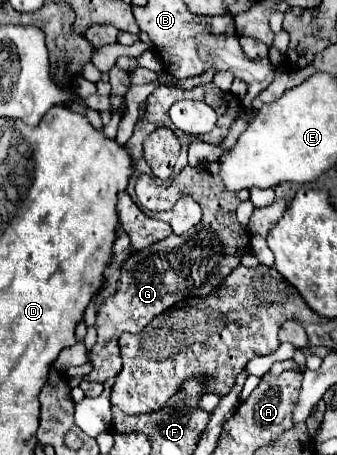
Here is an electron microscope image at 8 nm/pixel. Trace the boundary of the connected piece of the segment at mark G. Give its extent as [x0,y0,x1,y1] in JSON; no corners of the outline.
[83,163,251,383]

